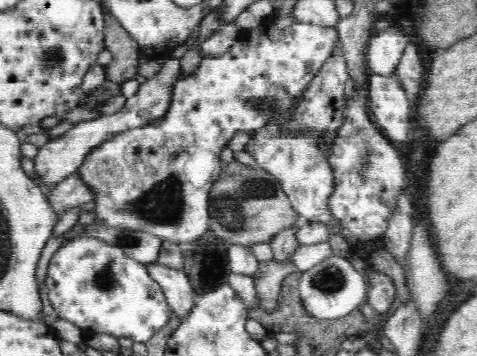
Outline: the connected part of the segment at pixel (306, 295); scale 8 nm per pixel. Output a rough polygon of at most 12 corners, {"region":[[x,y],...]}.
{"region":[[331,254],[300,273],[303,308],[337,319],[366,297],[363,273]]}

